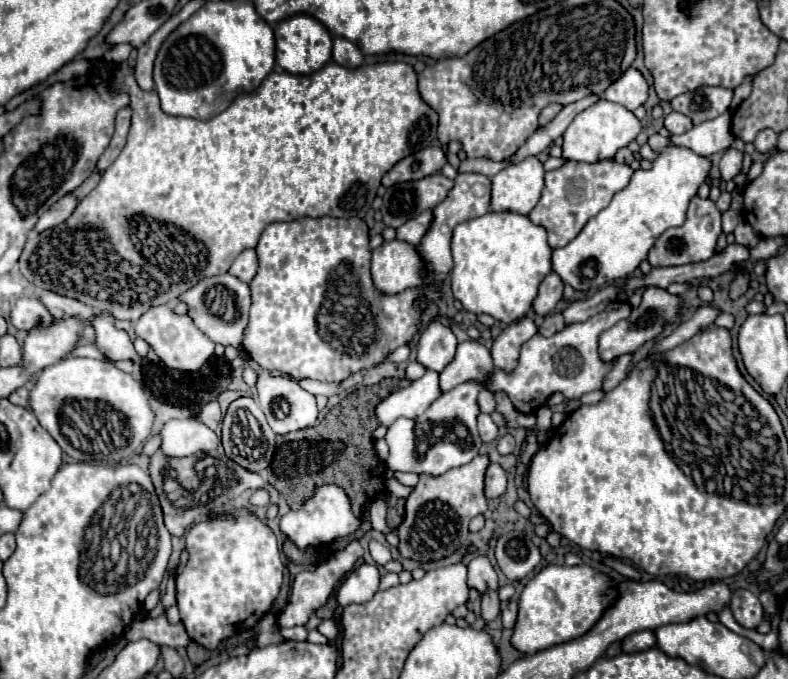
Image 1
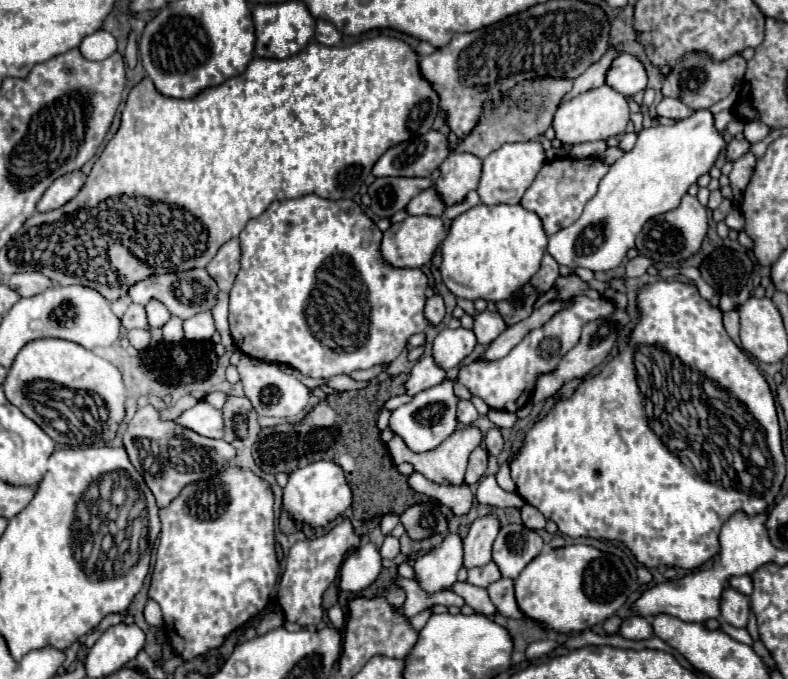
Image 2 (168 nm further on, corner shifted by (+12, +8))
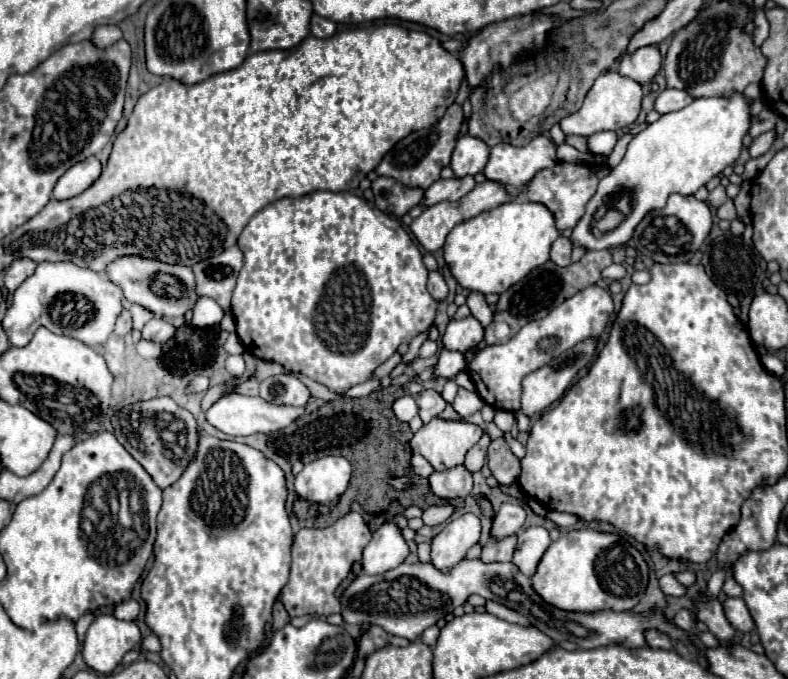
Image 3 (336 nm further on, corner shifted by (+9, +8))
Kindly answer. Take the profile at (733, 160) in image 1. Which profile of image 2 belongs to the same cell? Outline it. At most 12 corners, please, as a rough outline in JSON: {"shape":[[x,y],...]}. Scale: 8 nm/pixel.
{"shape":[[730,140],[724,156],[736,160],[750,148],[746,140]]}

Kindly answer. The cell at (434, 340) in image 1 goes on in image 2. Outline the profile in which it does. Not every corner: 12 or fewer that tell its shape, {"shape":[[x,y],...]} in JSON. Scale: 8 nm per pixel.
{"shape":[[440,296],[426,302],[424,316],[432,326],[444,318],[444,302]]}

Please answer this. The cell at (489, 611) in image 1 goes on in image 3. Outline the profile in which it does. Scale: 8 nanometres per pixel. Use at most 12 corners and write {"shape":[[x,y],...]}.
{"shape":[[517,534],[491,536],[483,546],[483,562],[509,562],[517,548]]}

